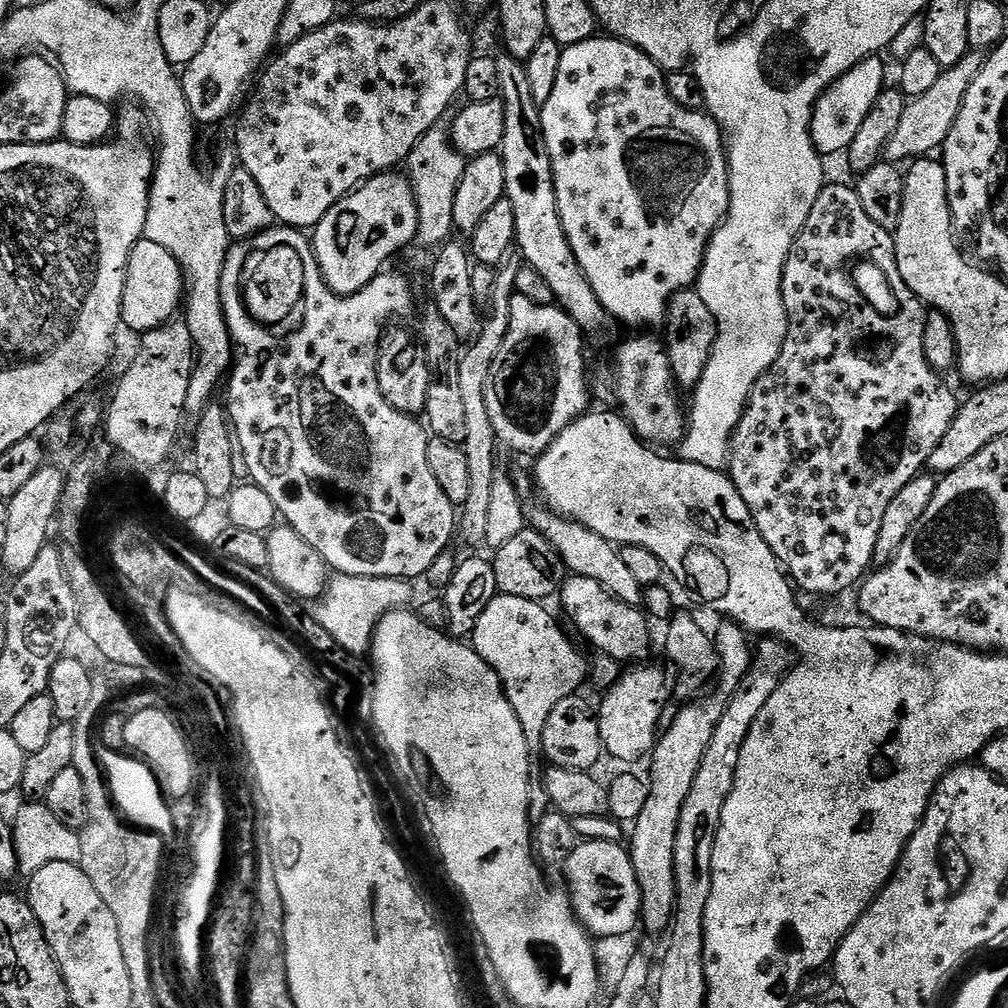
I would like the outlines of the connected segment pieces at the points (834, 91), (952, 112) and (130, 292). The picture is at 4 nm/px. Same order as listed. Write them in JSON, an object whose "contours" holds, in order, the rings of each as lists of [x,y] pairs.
{"contours":[[[[879,55],[858,62],[842,78],[838,78],[818,98],[816,108],[812,111],[812,141],[821,157],[836,156],[847,153],[848,147],[854,142],[854,134],[866,122],[870,110],[874,110],[874,102],[885,92],[884,64]]],[[[970,50],[962,62],[953,68],[945,68],[940,73],[938,82],[926,94],[909,99],[904,105],[902,122],[898,122],[898,130],[888,139],[884,147],[884,156],[892,162],[911,161],[913,158],[924,158],[935,150],[943,149],[946,138],[962,110],[962,102],[978,74],[982,70],[985,57],[979,51]]],[[[140,239],[132,248],[128,259],[128,273],[124,283],[124,297],[120,319],[125,329],[143,334],[161,328],[173,319],[176,311],[181,311],[186,296],[186,281],[180,263],[162,246],[149,240]]]]}

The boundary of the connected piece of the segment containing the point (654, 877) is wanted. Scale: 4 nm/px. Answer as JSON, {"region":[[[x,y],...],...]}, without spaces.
{"region":[[[724,622],[724,625],[714,632],[714,639],[716,653],[720,655],[720,693],[717,696],[704,694],[685,703],[681,707],[684,709],[673,718],[672,728],[663,729],[650,753],[652,769],[649,770],[648,776],[646,775],[642,814],[638,814],[638,818],[631,825],[630,855],[640,887],[640,924],[648,932],[669,931],[672,914],[676,911],[674,842],[678,838],[682,802],[686,802],[686,794],[690,794],[690,786],[694,786],[694,774],[698,774],[702,754],[706,754],[706,746],[710,746],[710,738],[714,734],[714,726],[718,726],[718,718],[722,718],[728,699],[734,694],[734,690],[738,690],[738,682],[742,682],[752,664],[754,648],[753,645],[748,645],[749,633],[740,625]]]}

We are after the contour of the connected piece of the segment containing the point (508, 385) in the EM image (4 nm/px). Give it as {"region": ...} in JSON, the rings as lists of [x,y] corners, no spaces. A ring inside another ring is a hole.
{"region":[[[519,294],[513,296],[510,302],[510,330],[506,330],[506,342],[502,342],[502,350],[498,350],[498,354],[494,358],[494,366],[490,366],[490,374],[484,383],[486,414],[490,414],[490,422],[496,431],[497,441],[503,447],[505,444],[506,447],[513,448],[516,452],[525,452],[526,455],[532,456],[531,458],[539,457],[540,453],[545,452],[554,440],[558,438],[558,434],[562,434],[562,430],[569,428],[579,416],[583,416],[589,411],[588,376],[584,373],[584,348],[586,349],[584,333],[576,325],[574,318],[570,318],[570,314],[566,314],[555,303],[539,304]]]}

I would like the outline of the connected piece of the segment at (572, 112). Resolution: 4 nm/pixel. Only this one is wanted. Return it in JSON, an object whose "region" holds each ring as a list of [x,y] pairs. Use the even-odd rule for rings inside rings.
{"region":[[[597,34],[590,40],[567,45],[561,54],[554,90],[540,109],[542,134],[546,150],[550,154],[550,166],[554,170],[554,190],[558,198],[558,214],[562,218],[562,230],[570,240],[570,250],[582,266],[582,274],[590,278],[598,302],[606,306],[609,316],[621,325],[629,324],[632,330],[652,330],[655,324],[663,325],[668,314],[668,303],[682,291],[691,289],[699,281],[700,268],[704,265],[704,255],[708,243],[716,229],[724,223],[730,206],[730,182],[728,181],[728,153],[726,141],[719,124],[703,111],[691,112],[678,106],[670,98],[668,77],[664,69],[659,68],[642,50],[624,40],[618,40],[608,34]]]}

